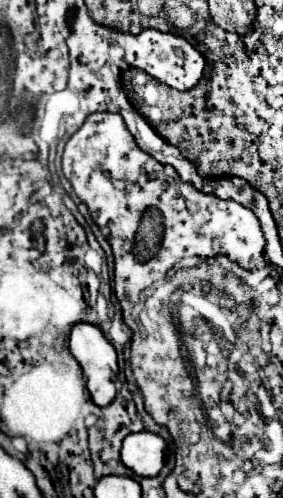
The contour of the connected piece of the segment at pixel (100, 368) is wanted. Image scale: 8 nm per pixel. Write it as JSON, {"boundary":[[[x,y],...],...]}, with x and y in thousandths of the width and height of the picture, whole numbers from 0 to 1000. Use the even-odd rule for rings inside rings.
{"boundary":[[[276,649],[254,661],[247,673],[247,709],[261,721],[283,729],[297,753],[311,757],[311,789],[325,805],[346,817],[375,817],[403,805],[410,797],[410,753],[417,753],[417,729],[410,729],[410,705],[389,693],[389,685],[367,677],[353,657],[318,653],[318,649]]]}

